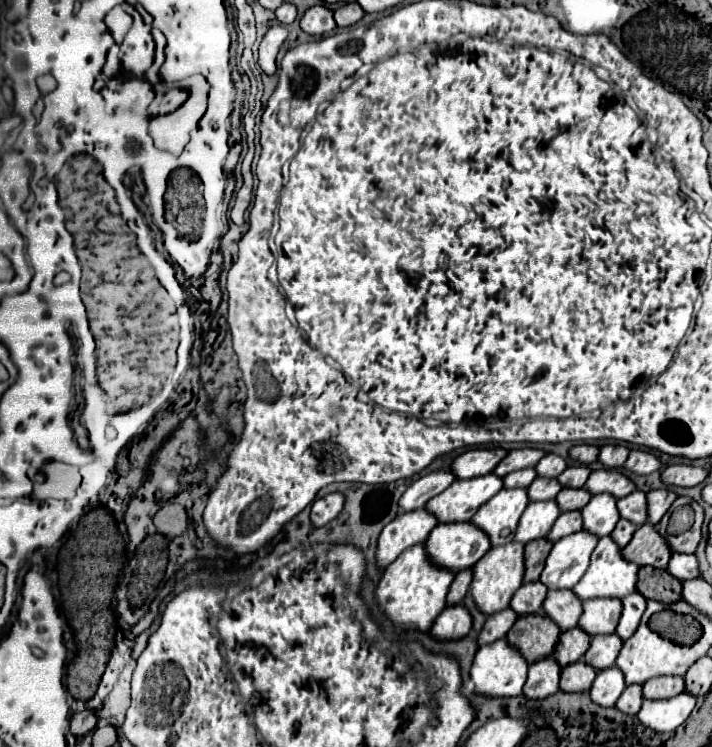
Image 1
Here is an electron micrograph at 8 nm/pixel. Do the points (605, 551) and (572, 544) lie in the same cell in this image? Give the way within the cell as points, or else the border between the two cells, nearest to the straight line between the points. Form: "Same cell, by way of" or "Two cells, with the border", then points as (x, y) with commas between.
Two cells, with the border (573, 590), (573, 587), (579, 583), (581, 577), (587, 572), (591, 564), (591, 555), (600, 538)

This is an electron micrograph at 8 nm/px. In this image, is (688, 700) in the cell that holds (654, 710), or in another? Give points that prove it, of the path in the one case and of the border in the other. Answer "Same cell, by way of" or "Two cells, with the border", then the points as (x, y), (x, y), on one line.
Same cell, by way of (671, 707)

